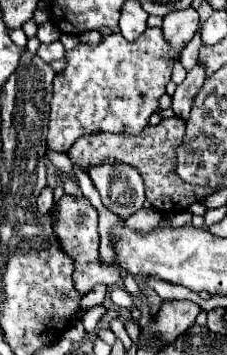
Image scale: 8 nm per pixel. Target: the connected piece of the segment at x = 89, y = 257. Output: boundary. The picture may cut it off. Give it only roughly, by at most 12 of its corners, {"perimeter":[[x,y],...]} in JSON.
{"perimeter":[[65,194],[53,224],[73,256],[81,294],[115,286],[119,268],[99,262],[97,210]]}

